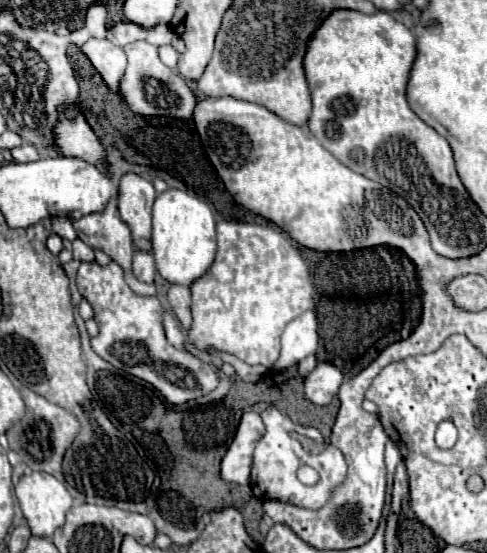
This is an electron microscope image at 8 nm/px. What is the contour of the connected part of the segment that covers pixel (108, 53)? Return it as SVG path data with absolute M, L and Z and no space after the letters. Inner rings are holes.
M90 38L84 46L82 52L88 56L92 66L100 72L102 80L108 84L112 92L120 94L120 82L126 70L126 54L120 46L114 46L110 40L102 38Z

